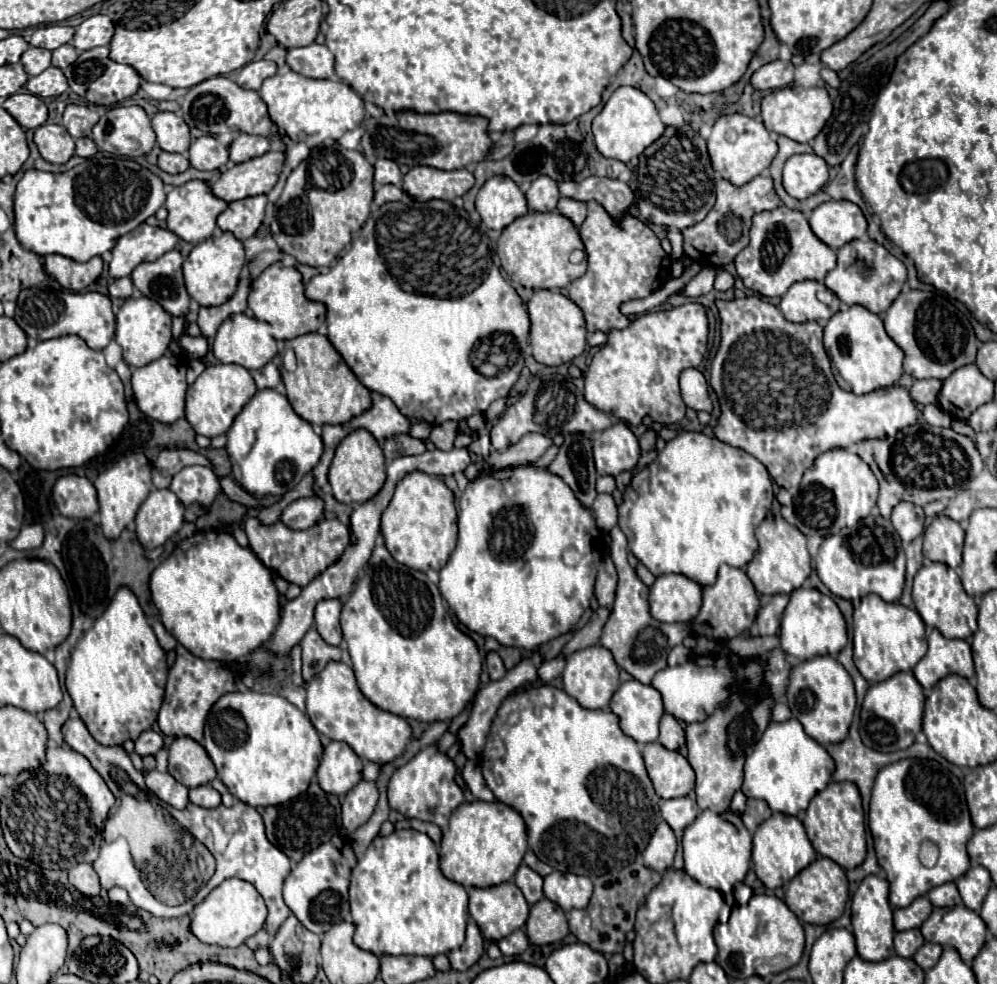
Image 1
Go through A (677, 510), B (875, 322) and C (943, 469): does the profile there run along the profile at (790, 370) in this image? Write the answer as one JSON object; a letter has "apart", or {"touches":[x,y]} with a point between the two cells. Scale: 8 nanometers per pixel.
{"A":{"touches":[749,453]},"B":{"touches":[834,374]},"C":{"touches":[873,438]}}

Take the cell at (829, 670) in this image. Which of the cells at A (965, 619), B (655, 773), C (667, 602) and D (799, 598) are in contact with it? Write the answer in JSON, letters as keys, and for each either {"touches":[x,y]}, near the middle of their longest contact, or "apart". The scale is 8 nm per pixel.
{"A":"apart","B":"apart","C":"apart","D":{"touches":[817,656]}}

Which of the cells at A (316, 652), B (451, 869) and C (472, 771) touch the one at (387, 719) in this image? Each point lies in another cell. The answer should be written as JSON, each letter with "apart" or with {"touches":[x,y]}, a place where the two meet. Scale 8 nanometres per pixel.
{"A":{"touches":[324,667]},"B":"apart","C":"apart"}

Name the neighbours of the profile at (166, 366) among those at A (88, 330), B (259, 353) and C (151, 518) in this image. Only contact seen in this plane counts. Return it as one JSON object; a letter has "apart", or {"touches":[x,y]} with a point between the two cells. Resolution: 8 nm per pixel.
{"A":"apart","B":"apart","C":"apart"}

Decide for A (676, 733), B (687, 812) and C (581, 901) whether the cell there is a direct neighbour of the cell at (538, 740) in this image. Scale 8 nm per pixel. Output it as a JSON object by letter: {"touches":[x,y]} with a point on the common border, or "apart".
{"A":"apart","B":{"touches":[659,810]},"C":{"touches":[574,874]}}

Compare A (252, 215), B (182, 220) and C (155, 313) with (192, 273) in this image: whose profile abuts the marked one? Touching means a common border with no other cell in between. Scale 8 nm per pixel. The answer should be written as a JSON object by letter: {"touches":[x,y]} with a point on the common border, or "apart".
{"A":{"touches":[232,234]},"B":{"touches":[204,239]},"C":"apart"}

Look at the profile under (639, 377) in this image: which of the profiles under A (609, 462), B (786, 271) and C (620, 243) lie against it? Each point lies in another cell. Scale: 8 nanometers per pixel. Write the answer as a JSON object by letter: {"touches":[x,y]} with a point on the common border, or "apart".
{"A":{"touches":[624,422]},"B":"apart","C":{"touches":[619,329]}}

